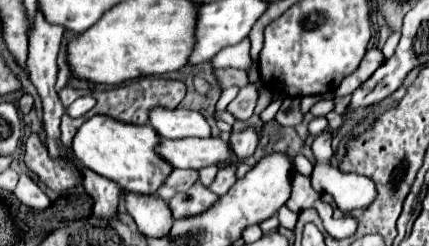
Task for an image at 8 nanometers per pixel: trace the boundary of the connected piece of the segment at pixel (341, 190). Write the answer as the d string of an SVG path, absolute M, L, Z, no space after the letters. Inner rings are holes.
M329 132L317 136L311 145L316 159L312 173L312 187L318 193L329 193L342 213L366 209L376 199L376 185L372 179L354 173L342 173L332 167L332 147Z

